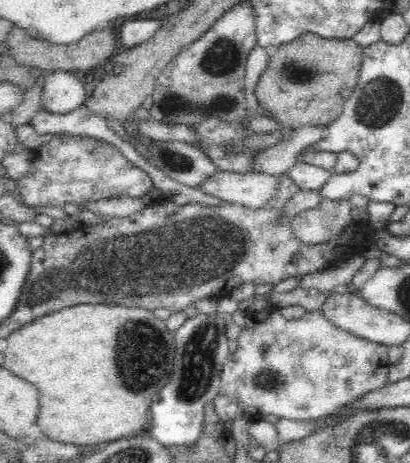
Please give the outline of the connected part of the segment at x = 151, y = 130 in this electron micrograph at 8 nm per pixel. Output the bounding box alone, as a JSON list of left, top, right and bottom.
[138,117,205,154]

